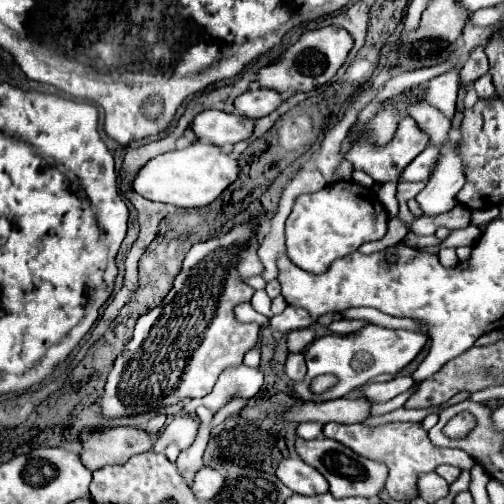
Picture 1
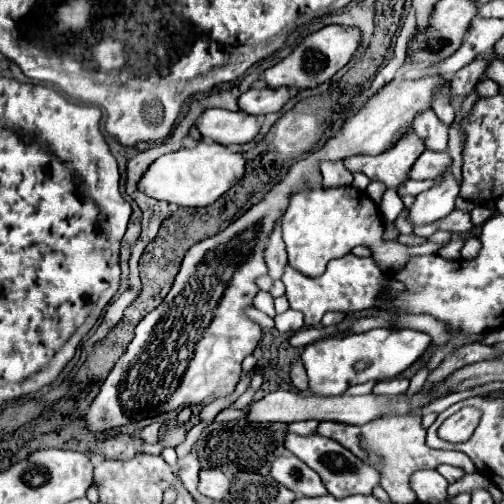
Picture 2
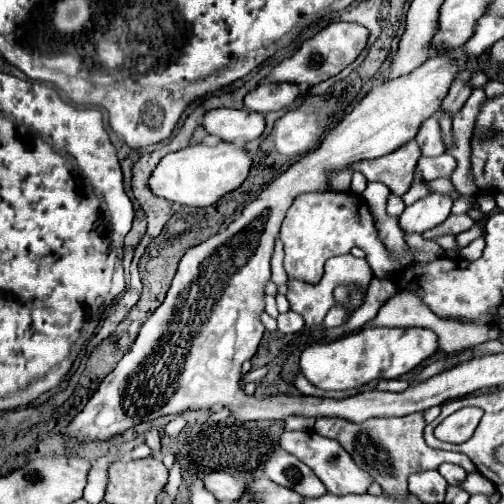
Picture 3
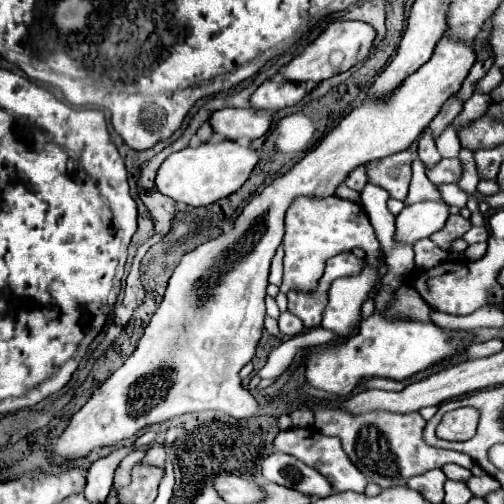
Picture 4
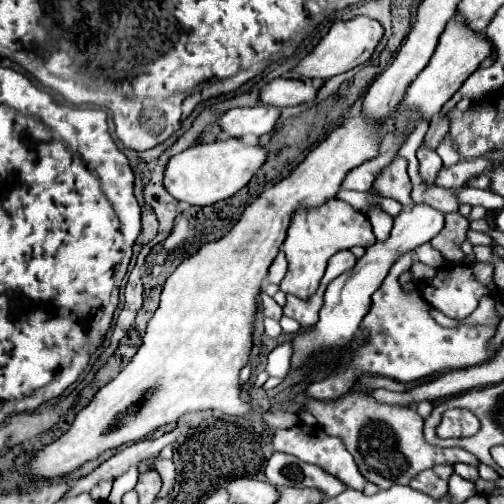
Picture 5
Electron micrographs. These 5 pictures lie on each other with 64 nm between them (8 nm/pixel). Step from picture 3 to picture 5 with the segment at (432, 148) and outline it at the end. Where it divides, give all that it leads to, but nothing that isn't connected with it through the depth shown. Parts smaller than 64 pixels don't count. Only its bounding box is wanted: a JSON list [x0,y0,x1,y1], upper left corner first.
[418,148,442,186]

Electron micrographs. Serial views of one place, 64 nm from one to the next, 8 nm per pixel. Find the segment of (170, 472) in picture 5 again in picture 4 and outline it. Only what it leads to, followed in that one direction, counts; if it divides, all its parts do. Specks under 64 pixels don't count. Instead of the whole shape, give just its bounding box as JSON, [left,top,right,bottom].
[142,444,166,470]

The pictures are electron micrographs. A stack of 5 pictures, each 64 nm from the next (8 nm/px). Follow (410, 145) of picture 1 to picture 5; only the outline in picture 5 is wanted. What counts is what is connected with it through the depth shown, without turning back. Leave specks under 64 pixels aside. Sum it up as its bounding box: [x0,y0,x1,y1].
[374,156,414,208]

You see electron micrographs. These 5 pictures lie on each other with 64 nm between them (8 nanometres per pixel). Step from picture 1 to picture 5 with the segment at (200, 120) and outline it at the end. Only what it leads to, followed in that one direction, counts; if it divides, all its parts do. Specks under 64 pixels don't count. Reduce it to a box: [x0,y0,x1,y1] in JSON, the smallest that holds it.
[218,104,282,138]

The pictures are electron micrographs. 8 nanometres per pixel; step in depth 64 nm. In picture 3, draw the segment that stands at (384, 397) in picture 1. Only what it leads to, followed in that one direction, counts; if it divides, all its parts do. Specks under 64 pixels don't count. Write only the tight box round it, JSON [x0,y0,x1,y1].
[376,380,408,392]

